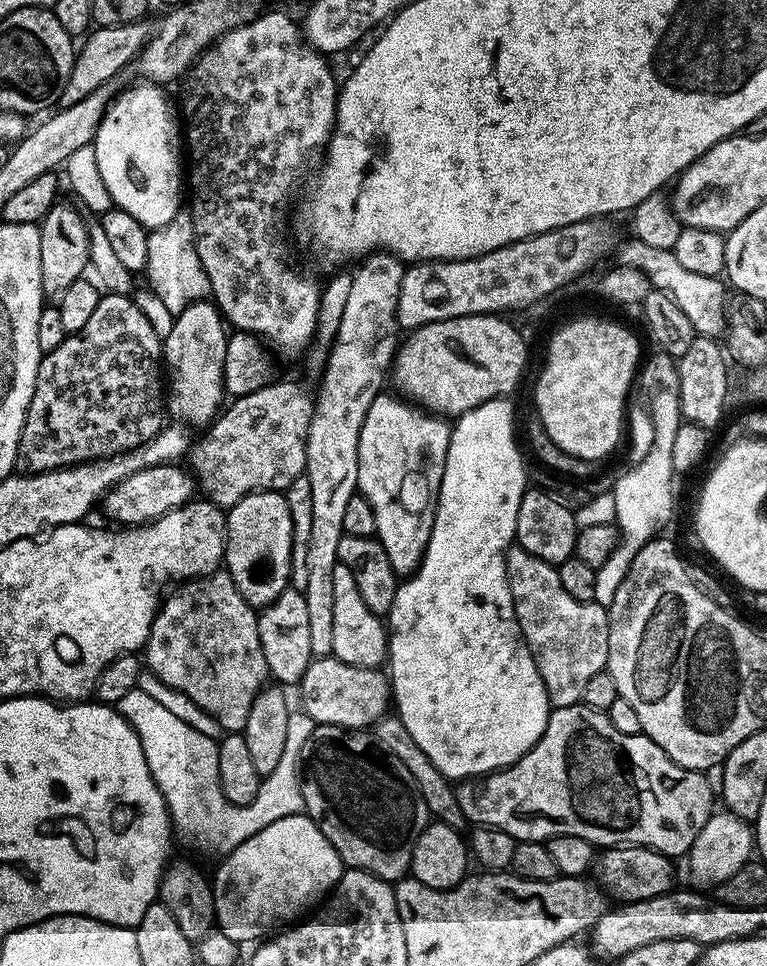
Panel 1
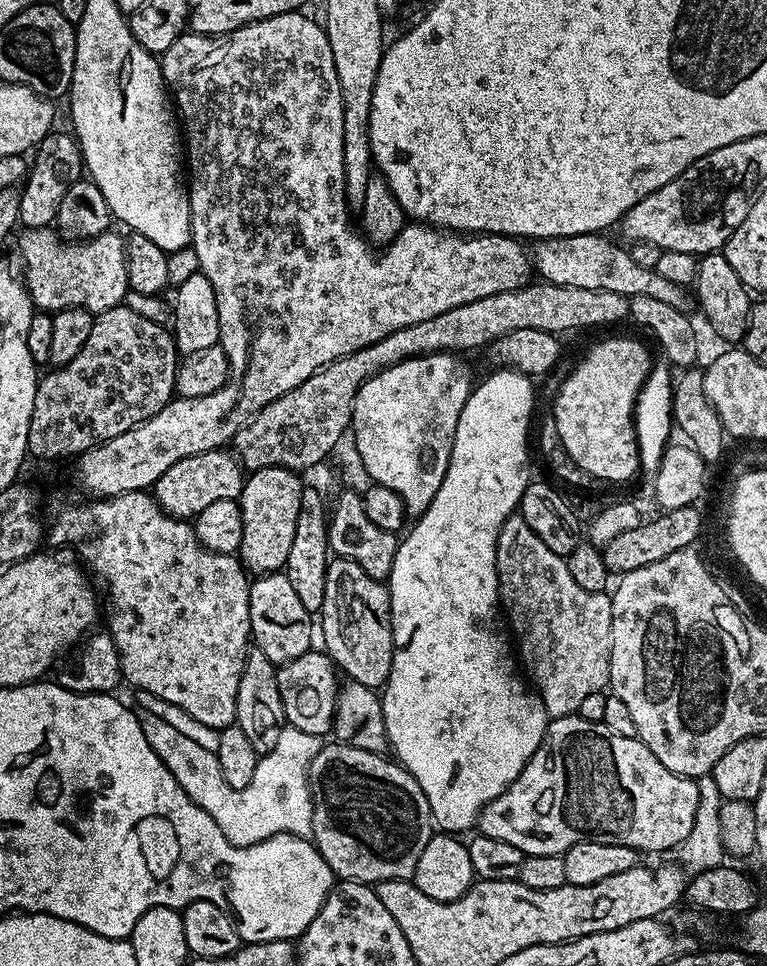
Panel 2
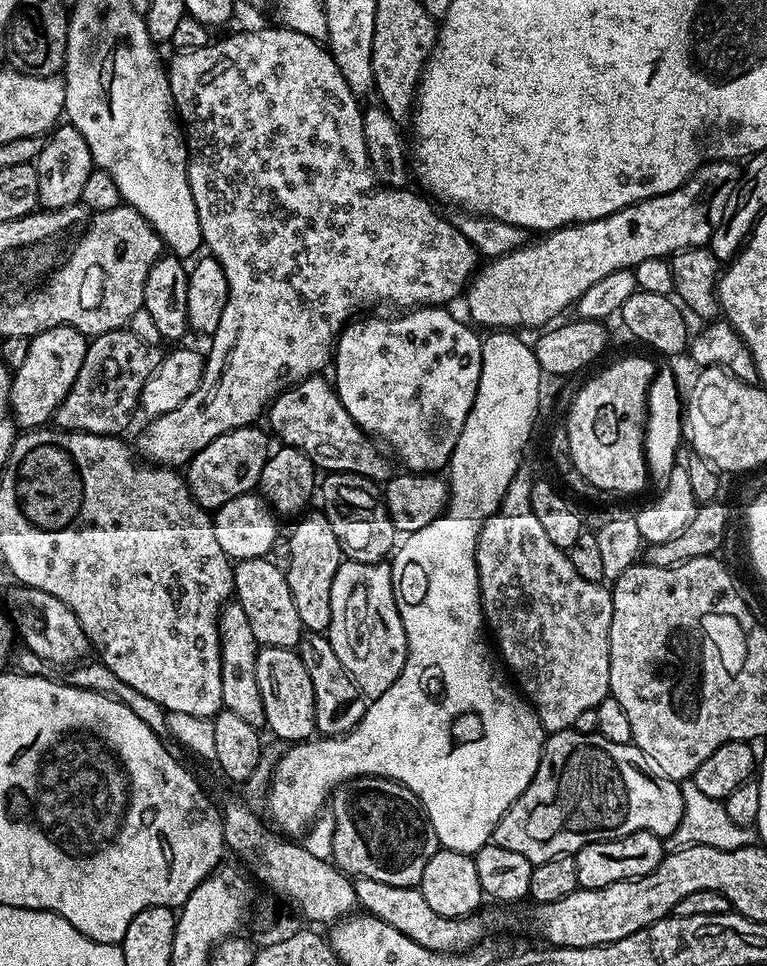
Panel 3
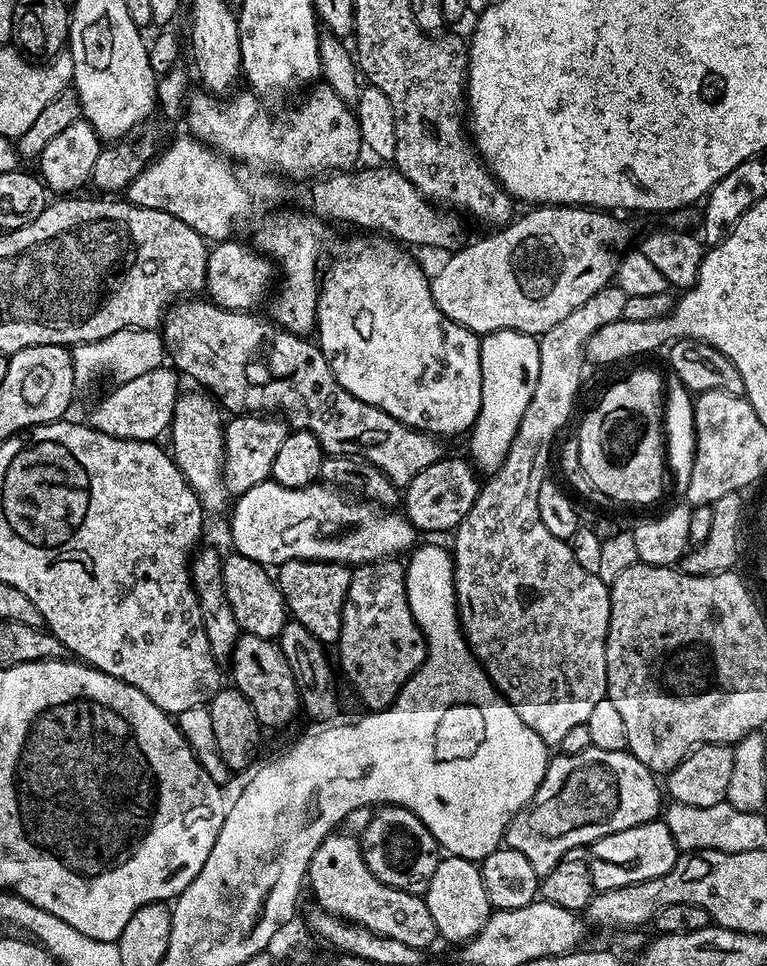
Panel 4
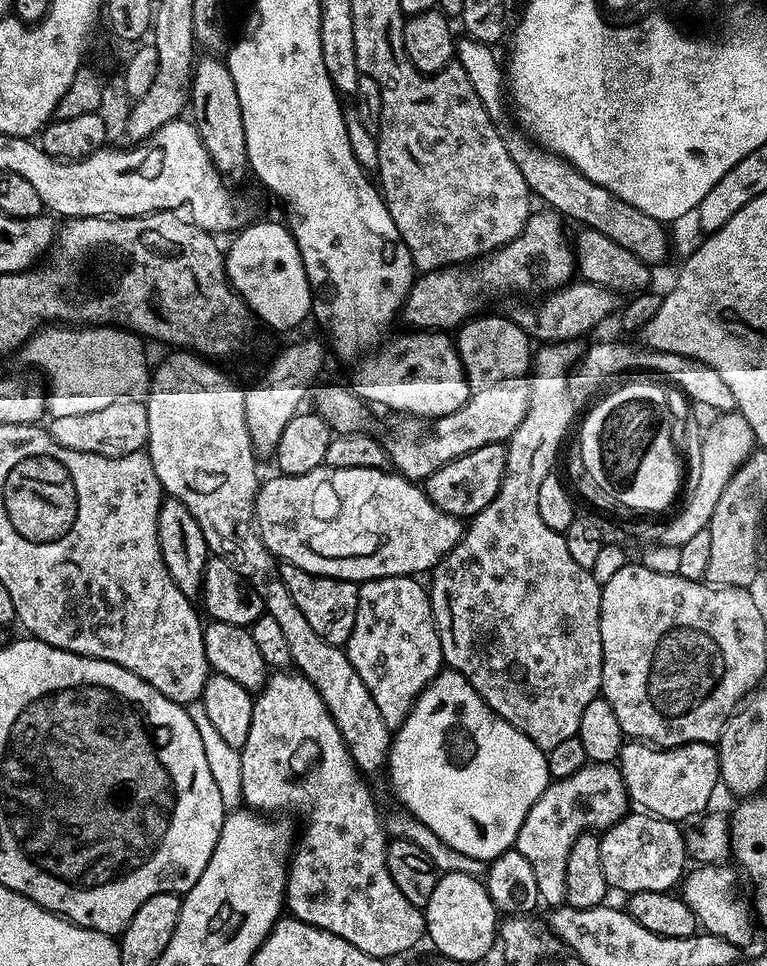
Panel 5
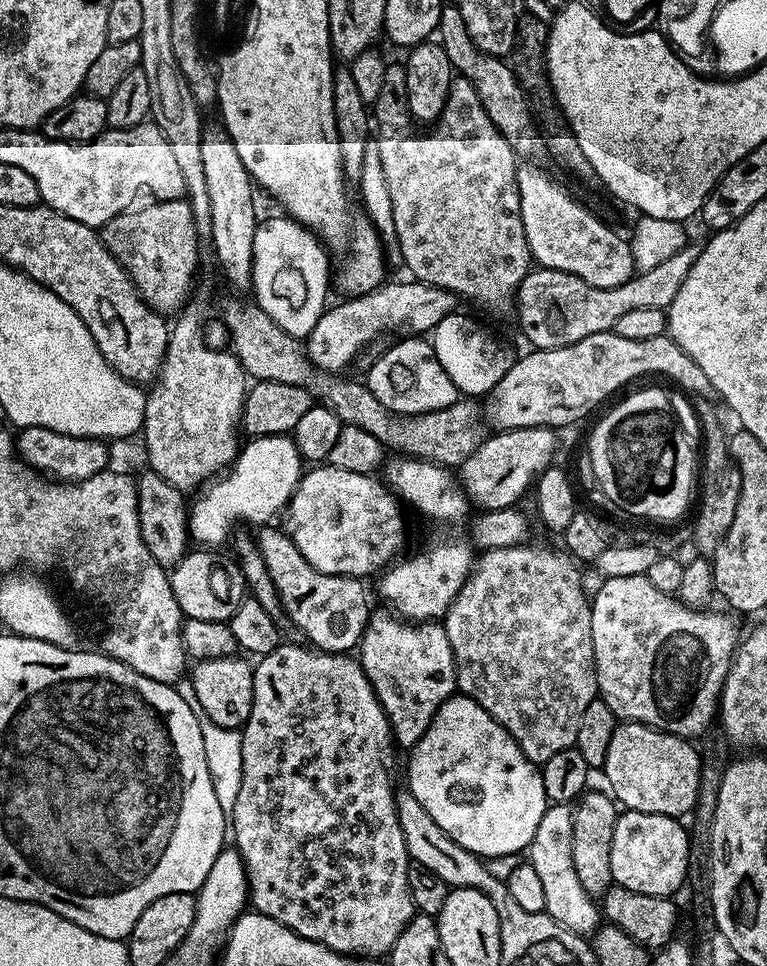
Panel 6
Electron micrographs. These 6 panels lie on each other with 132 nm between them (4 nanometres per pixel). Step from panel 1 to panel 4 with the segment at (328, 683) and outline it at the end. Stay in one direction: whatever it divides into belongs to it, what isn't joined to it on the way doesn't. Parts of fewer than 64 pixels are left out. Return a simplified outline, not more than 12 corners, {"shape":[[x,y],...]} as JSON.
{"shape":[[236,639],[231,683],[265,729],[301,711],[276,640]]}

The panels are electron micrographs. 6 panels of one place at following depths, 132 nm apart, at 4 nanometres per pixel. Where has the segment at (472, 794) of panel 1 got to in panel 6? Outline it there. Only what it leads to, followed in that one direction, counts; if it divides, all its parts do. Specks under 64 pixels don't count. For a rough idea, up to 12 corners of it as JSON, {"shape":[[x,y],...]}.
{"shape":[[552,804],[526,849],[544,911],[587,937],[602,912],[570,878],[572,808]]}

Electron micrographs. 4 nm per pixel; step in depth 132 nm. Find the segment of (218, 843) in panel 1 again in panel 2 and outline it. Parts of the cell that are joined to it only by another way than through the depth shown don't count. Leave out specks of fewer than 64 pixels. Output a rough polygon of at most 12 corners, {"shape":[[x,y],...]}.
{"shape":[[139,713],[150,750],[234,846],[312,834],[321,737],[286,726],[234,790],[215,752]]}

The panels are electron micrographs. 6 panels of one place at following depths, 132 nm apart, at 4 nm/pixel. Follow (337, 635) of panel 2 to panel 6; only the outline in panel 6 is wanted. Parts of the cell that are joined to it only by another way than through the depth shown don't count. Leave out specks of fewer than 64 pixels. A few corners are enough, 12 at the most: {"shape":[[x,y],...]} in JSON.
{"shape":[[373,611],[358,659],[411,750],[457,691],[440,622]]}

